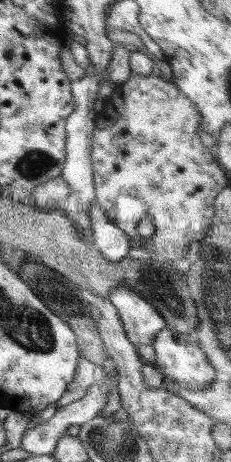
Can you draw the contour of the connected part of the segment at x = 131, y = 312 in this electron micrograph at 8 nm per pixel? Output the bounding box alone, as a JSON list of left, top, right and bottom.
[109,283,166,348]

